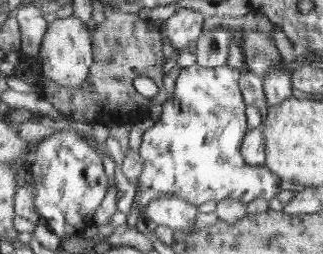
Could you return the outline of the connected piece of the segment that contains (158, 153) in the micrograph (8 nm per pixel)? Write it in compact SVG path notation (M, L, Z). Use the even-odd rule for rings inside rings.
M192 65L180 70L179 76L171 84L173 94L162 105L160 119L150 129L144 131L142 142L138 148L144 158L145 166L137 184L136 200L140 206L140 217L146 219L145 209L152 200L160 196L182 196L187 202L204 205L214 200L217 204L232 198L250 203L254 199L269 200L280 193L280 179L266 165L250 165L241 152L244 138L249 132L246 123L246 102L239 86L242 71L230 65L220 67L202 67Z

